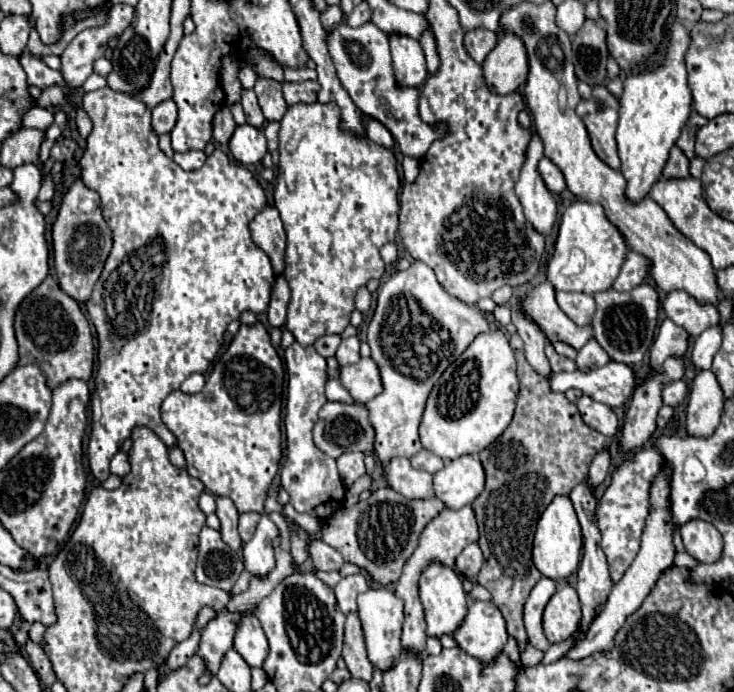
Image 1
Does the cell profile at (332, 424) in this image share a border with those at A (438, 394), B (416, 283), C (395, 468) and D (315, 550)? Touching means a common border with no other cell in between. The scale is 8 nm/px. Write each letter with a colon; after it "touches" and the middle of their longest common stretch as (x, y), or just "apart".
A: apart
B: touches (372, 427)
C: apart
D: apart

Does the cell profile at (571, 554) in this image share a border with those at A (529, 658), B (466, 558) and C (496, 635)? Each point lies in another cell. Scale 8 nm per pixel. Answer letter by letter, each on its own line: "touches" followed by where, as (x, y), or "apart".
A: apart
B: apart
C: apart

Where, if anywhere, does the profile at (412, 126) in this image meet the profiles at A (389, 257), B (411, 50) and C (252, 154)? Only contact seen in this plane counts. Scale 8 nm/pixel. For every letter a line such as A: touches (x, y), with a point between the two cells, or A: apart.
A: apart
B: touches (394, 70)
C: apart

